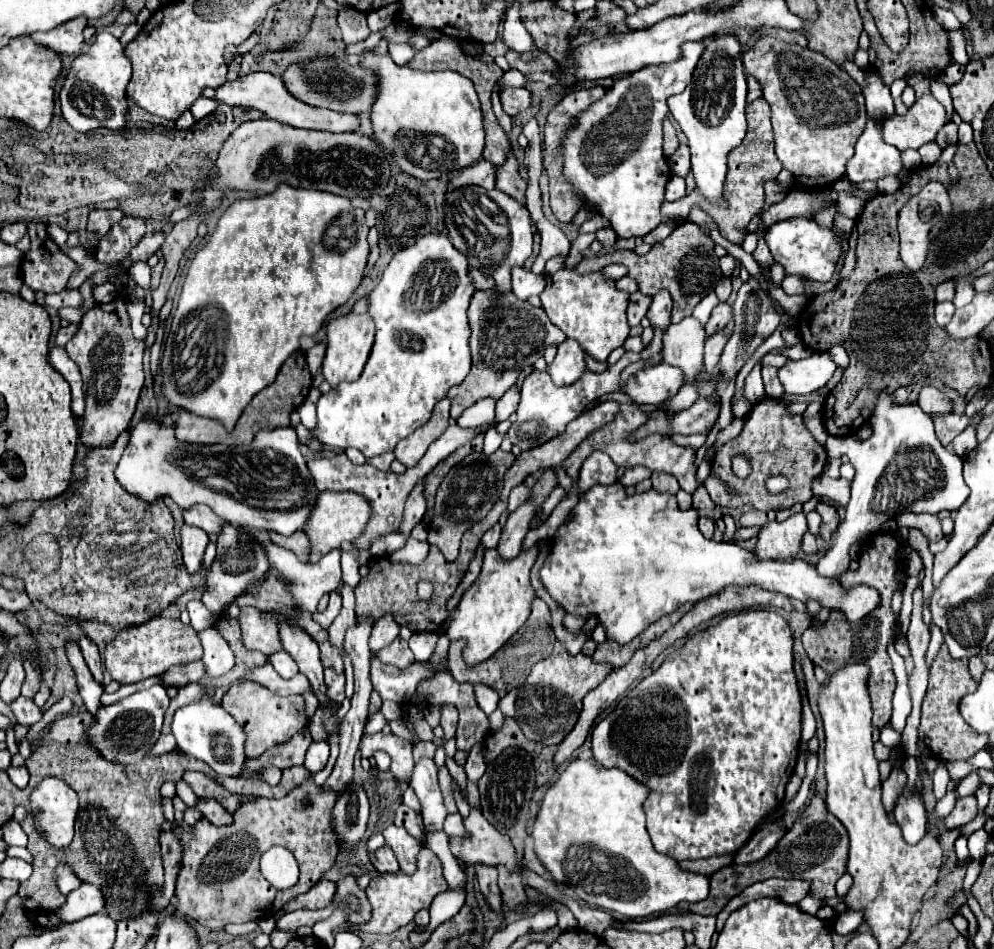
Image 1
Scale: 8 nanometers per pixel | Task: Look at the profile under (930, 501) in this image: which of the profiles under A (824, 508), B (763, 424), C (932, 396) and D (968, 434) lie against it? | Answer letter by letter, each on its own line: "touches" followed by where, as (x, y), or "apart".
A: touches (834, 532)
B: touches (826, 451)
C: touches (922, 409)
D: touches (956, 452)

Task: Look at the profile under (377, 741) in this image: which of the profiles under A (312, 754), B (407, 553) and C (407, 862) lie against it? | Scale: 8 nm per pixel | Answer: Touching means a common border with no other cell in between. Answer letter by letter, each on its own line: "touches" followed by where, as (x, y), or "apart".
A: apart
B: apart
C: apart

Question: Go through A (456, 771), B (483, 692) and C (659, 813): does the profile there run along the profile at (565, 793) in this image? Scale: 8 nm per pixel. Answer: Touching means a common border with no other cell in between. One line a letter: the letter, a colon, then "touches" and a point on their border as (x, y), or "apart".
A: apart
B: apart
C: touches (641, 806)

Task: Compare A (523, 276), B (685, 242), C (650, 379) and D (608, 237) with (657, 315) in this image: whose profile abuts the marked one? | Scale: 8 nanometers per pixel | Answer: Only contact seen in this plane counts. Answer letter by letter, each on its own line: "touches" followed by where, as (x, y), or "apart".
A: apart
B: touches (671, 300)
C: apart
D: apart

